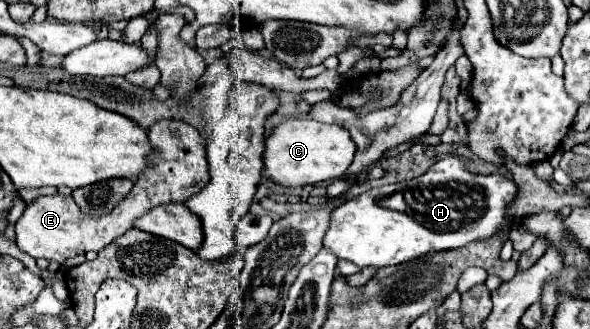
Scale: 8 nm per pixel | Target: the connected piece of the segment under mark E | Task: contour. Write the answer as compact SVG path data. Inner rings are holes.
M160 119L154 127L148 129L148 139L152 153L146 157L148 167L138 175L132 191L110 211L102 217L84 215L82 209L74 203L72 195L52 195L52 197L38 197L32 201L20 221L16 223L16 245L20 251L32 255L34 259L56 261L64 265L66 259L84 255L88 251L102 251L108 243L116 237L124 235L132 229L132 221L144 215L148 209L160 203L182 203L190 195L198 193L210 179L208 163L206 163L206 149L200 131L184 121L176 119Z

